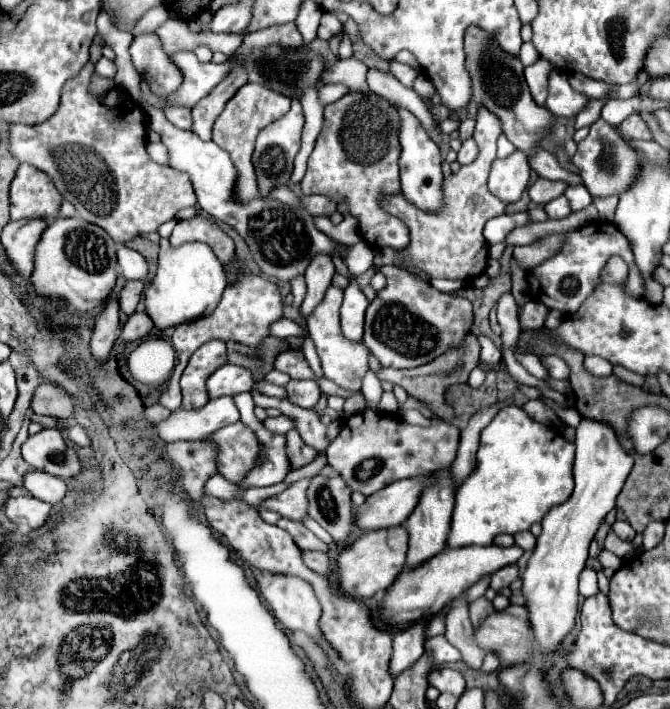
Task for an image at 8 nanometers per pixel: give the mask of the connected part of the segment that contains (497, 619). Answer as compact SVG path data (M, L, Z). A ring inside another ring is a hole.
M513 604L489 614L489 618L475 628L475 640L485 652L497 654L501 666L523 662L529 650L535 648L525 606Z

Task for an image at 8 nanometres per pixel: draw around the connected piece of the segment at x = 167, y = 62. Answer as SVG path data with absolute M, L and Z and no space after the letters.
M155 32L137 34L129 52L133 66L149 82L155 94L165 96L181 86L181 70L177 70L171 56L163 50L163 44Z

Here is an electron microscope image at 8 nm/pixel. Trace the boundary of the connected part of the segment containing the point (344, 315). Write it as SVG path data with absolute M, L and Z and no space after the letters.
M351 278L349 286L345 288L345 298L341 304L341 330L343 336L351 342L361 342L363 336L363 318L369 302L363 292L357 288L355 278Z

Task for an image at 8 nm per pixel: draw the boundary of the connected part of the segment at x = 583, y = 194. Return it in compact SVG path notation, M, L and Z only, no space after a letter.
M579 184L579 186L567 186L567 190L565 190L565 196L567 196L567 200L569 200L569 204L571 204L571 210L573 212L577 212L577 210L581 210L581 208L585 208L587 204L591 204L591 194L585 190L585 186L583 184Z

